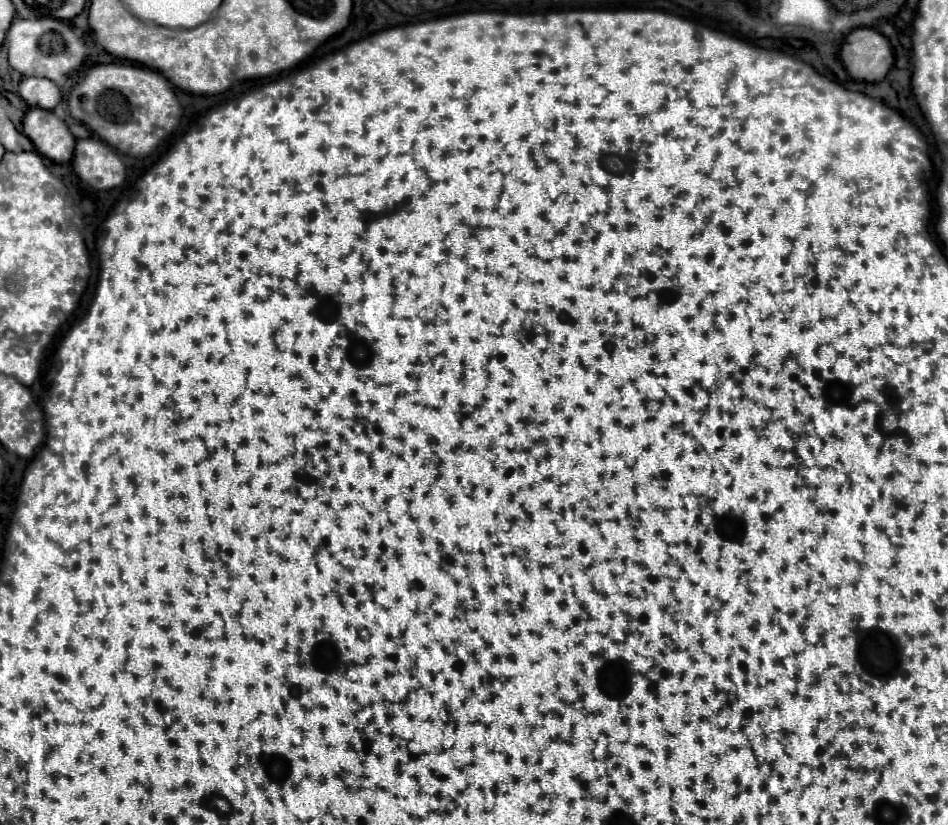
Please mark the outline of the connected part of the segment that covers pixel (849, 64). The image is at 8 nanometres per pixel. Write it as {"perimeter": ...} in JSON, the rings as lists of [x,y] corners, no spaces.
{"perimeter":[[[872,28],[852,30],[840,58],[848,74],[860,82],[882,82],[894,64],[890,42]]]}

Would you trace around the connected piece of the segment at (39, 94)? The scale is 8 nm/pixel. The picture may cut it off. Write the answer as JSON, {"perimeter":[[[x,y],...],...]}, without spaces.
{"perimeter":[[[22,78],[20,80],[20,96],[30,106],[44,108],[44,110],[54,110],[54,106],[62,98],[58,86],[48,78]]]}

